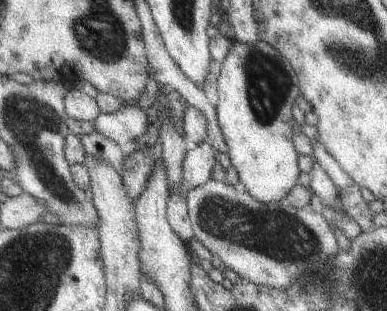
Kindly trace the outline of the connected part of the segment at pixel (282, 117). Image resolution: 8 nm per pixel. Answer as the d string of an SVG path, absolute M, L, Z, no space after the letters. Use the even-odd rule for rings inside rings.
M258 40L255 45L233 42L233 47L221 62L221 71L217 77L219 95L216 108L217 121L227 143L230 162L238 175L238 186L249 195L263 203L275 203L286 197L296 186L299 170L299 153L294 147L293 135L297 125L294 122L292 108L300 95L295 69L271 45Z

